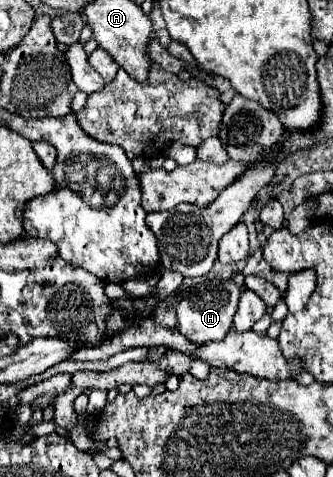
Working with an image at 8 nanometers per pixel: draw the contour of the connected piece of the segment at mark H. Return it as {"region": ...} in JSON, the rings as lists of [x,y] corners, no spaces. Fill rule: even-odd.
{"region":[[[212,279],[202,285],[192,287],[186,291],[178,305],[178,329],[188,341],[196,343],[208,343],[208,341],[218,341],[226,337],[226,333],[232,329],[232,317],[238,309],[238,299],[240,299],[240,287],[232,279]]]}

